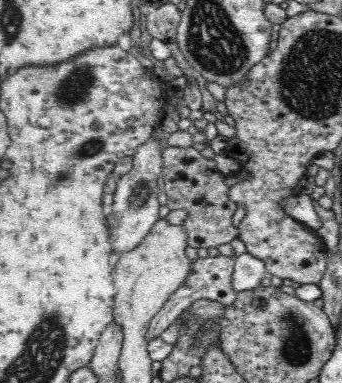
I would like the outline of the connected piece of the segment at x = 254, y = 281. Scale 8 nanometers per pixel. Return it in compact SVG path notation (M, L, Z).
M245 253L235 257L235 271L233 271L230 283L236 293L259 290L260 281L266 276L267 269L263 261Z

